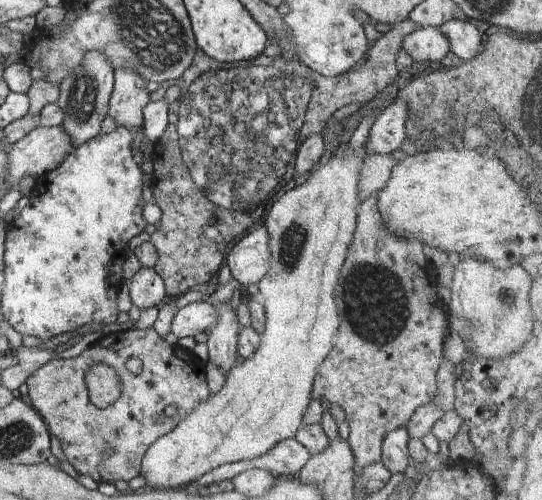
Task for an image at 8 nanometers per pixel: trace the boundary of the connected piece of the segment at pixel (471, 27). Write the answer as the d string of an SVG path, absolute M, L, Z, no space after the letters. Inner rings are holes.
M450 19L438 27L460 60L467 61L484 50L478 28L468 20Z

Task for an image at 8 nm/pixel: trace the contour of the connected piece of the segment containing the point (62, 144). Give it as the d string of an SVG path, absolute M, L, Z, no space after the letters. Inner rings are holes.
M38 126L26 136L17 140L8 153L9 188L16 187L26 175L36 175L40 179L48 171L54 170L74 149L70 135L60 126Z

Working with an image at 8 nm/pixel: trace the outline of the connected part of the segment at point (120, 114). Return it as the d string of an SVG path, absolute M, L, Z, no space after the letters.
M118 67L113 69L115 78L113 91L109 98L109 111L108 116L111 116L118 127L124 127L128 130L134 128L142 128L143 126L143 108L152 100L152 94L146 89L147 80L133 68Z

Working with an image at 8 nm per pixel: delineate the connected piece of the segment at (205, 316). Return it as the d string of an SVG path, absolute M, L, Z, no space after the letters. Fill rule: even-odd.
M206 300L190 303L176 313L171 331L178 338L194 338L202 332L209 333L217 325L218 319L217 308Z

